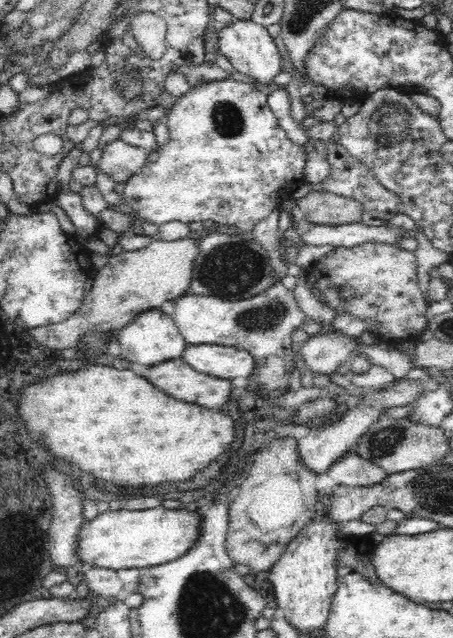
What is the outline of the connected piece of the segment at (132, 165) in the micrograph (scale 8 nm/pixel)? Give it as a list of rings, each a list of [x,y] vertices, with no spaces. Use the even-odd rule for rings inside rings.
[[[118,138],[102,149],[98,167],[100,171],[107,173],[115,183],[125,183],[145,165],[148,153],[148,150],[133,147]]]

